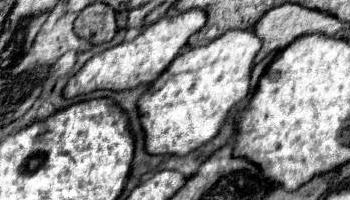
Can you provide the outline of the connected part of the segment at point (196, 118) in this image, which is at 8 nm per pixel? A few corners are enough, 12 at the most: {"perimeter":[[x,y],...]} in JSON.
{"perimeter":[[261,39],[177,55],[139,99],[145,149],[187,155],[249,95]]}

